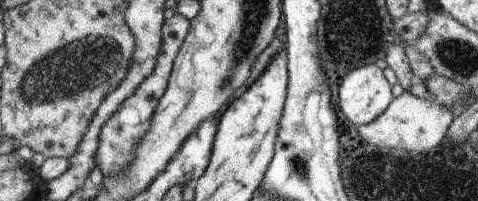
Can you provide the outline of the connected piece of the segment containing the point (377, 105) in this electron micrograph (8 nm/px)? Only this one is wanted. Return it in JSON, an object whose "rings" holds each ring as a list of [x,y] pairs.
{"rings":[[[375,64],[361,65],[349,71],[337,91],[339,111],[353,125],[373,121],[391,100],[390,85]]]}

